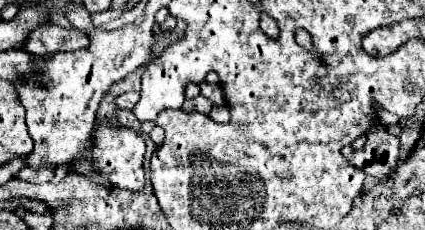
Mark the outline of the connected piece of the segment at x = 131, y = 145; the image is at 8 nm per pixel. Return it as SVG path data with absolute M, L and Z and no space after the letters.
M100 125L96 131L96 147L94 147L94 169L102 171L108 177L110 185L122 187L122 189L142 189L144 187L144 169L142 169L142 159L144 159L146 145L142 137L136 131L130 129L110 129L106 125Z

